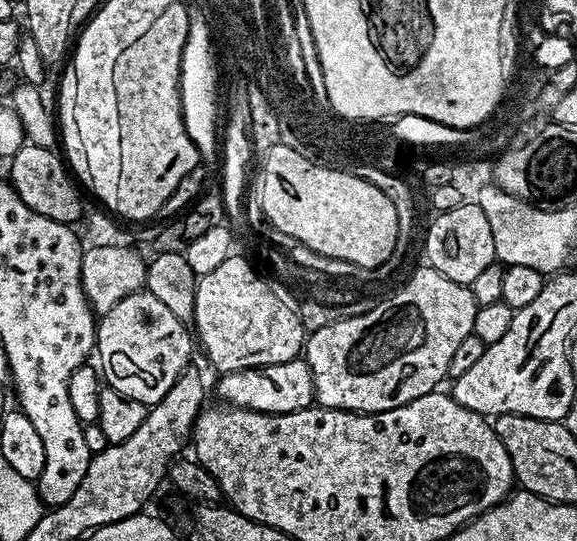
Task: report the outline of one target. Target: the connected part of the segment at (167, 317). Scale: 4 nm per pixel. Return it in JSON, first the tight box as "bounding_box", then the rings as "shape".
{"bounding_box":[95,291,193,407],"shape":[[[140,291],[121,299],[117,307],[97,321],[95,347],[102,380],[129,399],[137,399],[148,407],[155,405],[192,364],[193,337],[187,329],[185,322],[177,319],[157,295]]]}

